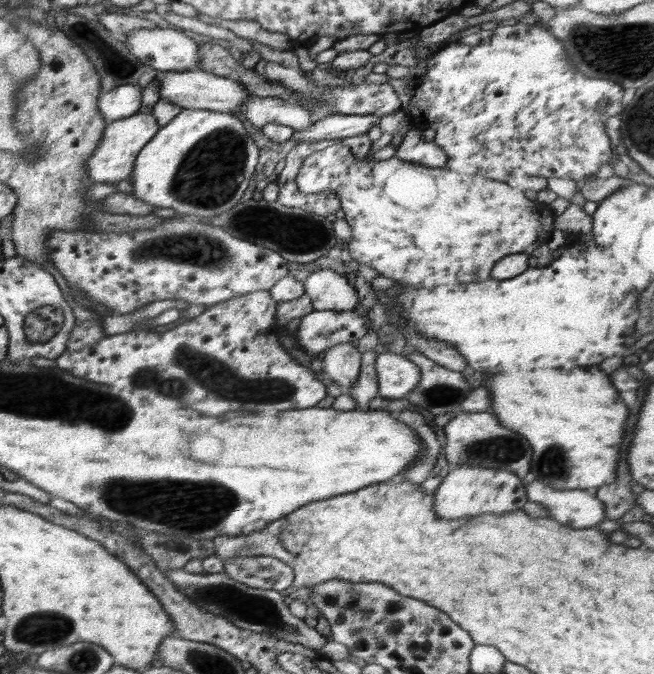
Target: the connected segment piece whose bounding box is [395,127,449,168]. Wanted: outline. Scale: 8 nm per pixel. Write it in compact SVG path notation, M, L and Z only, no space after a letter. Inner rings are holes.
M414 127L404 134L400 146L395 149L395 157L404 162L413 162L430 168L449 165L447 154L435 141L424 140L422 131Z

